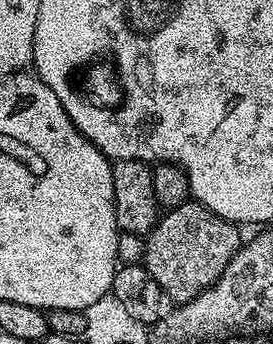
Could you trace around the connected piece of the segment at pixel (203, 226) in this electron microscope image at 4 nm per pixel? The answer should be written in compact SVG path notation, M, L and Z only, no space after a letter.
M196 202L169 208L149 234L145 236L146 257L144 266L160 285L167 300L181 305L204 293L224 273L228 261L244 242L239 224L229 223L224 217L216 217L204 205Z

